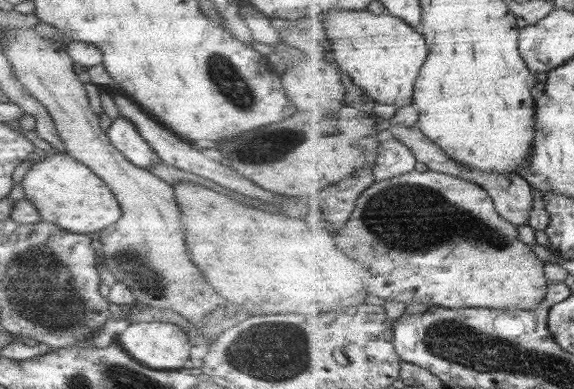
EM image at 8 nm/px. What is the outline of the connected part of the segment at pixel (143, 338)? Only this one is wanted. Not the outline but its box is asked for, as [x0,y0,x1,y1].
[114,321,190,370]

